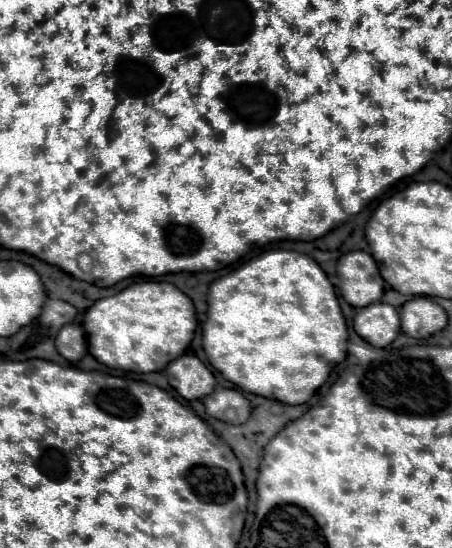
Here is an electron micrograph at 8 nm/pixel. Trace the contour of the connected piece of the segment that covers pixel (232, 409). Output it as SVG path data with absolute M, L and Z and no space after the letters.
M215 389L205 397L207 415L227 421L227 423L245 423L251 415L249 401L235 389Z

